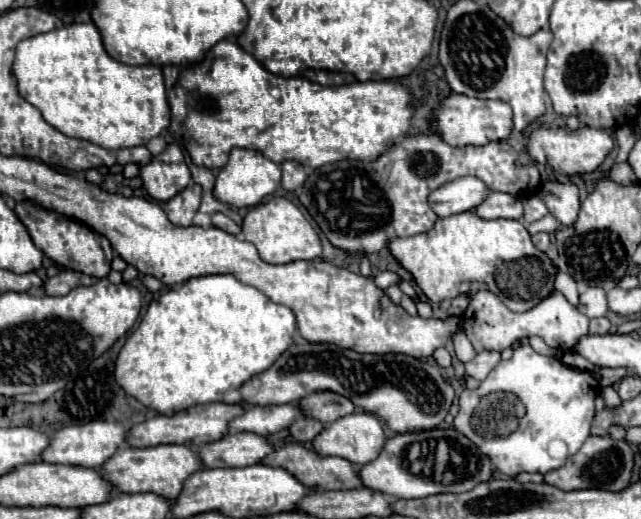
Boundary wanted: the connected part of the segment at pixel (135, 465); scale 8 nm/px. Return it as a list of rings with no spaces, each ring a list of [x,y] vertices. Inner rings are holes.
[[[123,444],[107,464],[99,466],[99,472],[115,484],[115,492],[155,492],[157,496],[163,496],[165,500],[177,498],[177,494],[183,488],[183,482],[187,476],[191,476],[195,470],[203,468],[197,452],[183,444],[161,444],[161,446],[149,446],[149,448],[131,448]]]

